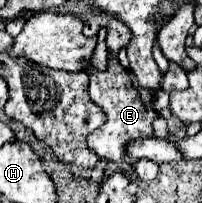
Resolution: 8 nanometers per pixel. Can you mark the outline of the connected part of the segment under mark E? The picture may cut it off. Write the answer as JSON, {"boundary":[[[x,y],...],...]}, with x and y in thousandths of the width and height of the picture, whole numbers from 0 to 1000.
{"boundary":[[[535,261],[535,320],[525,350],[485,350],[455,310],[426,310],[416,350],[446,379],[446,478],[475,517],[495,517],[525,557],[525,606],[436,665],[436,724],[535,793],[604,793],[614,783],[614,724],[644,685],[713,685],[752,675],[752,596],[792,567],[762,537],[762,458],[743,438],[693,429],[673,369],[634,340],[614,340],[584,300],[584,281]]]}

